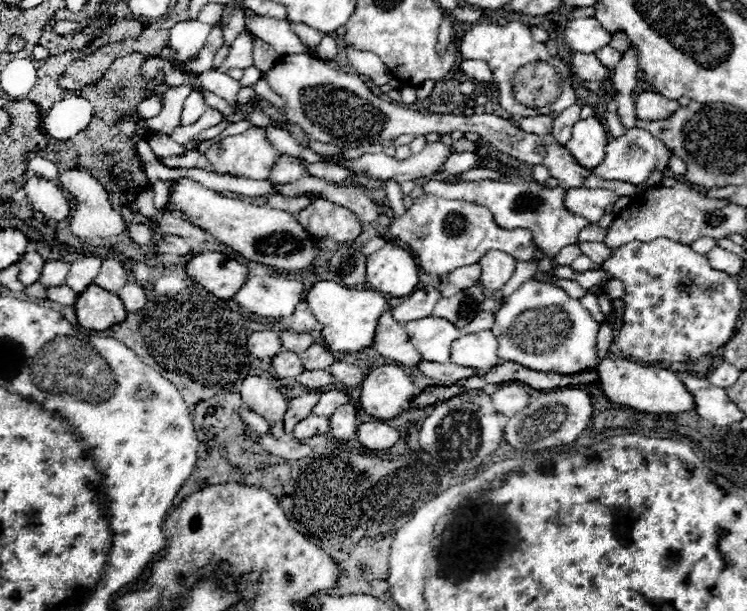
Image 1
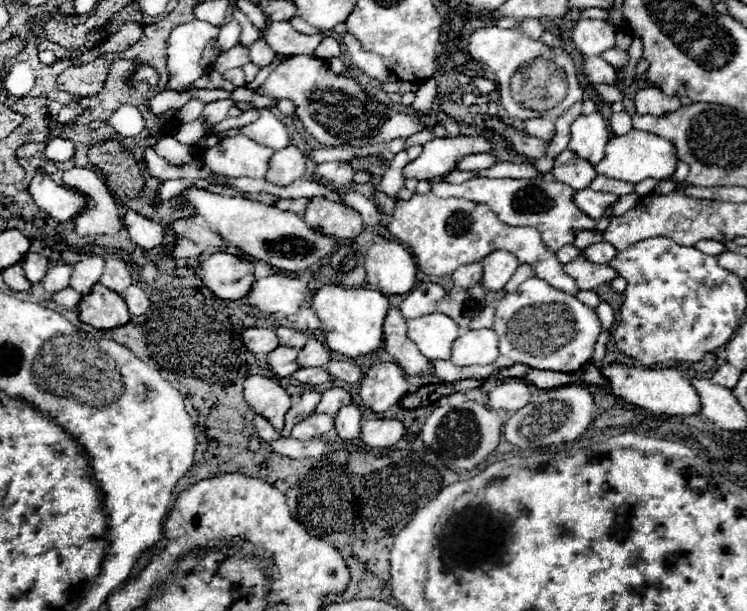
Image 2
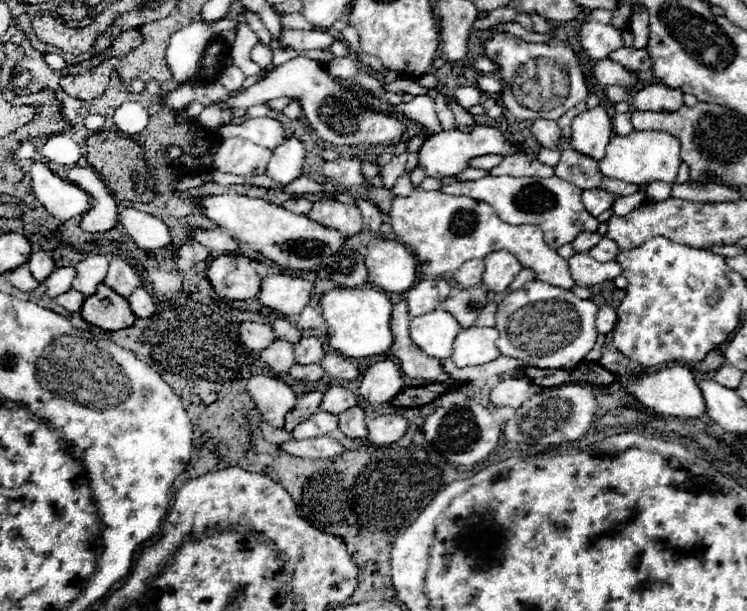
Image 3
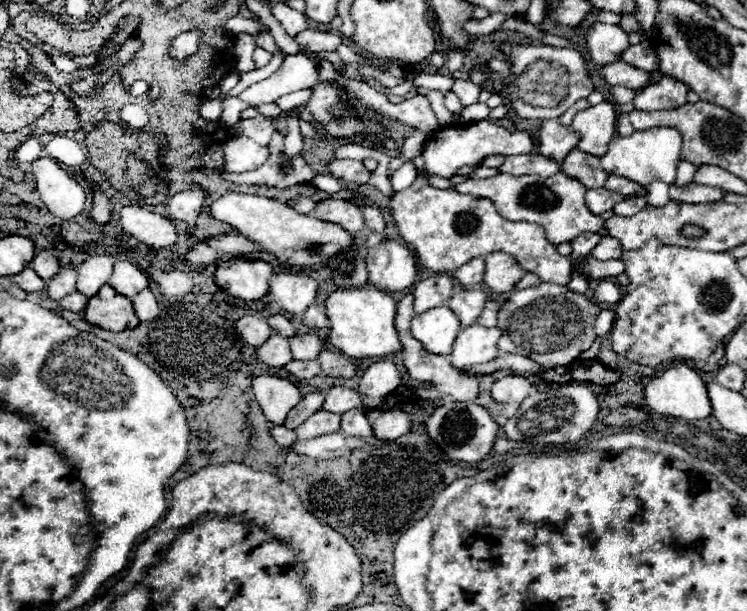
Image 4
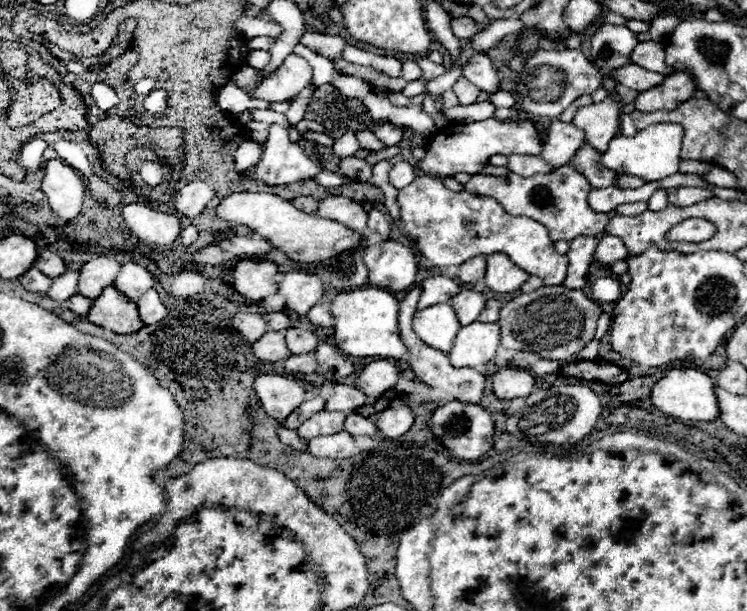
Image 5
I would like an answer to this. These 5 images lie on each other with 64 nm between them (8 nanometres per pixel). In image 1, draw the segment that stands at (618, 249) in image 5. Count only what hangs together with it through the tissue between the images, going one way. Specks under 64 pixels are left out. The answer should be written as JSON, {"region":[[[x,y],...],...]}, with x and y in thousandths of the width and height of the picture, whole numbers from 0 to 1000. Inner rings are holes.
{"region":[[[809,396],[806,399],[776,399],[776,409],[798,432],[806,432],[809,426],[814,426],[819,419],[819,409]]]}

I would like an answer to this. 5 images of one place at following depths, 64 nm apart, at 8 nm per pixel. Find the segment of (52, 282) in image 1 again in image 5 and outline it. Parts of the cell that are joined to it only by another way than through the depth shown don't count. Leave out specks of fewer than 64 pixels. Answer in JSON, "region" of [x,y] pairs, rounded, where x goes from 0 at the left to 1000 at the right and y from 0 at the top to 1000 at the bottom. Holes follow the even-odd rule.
{"region":[[[96,442],[72,455],[67,475],[62,478],[62,484],[75,494],[86,494],[99,481],[104,481],[104,445],[96,445]]]}

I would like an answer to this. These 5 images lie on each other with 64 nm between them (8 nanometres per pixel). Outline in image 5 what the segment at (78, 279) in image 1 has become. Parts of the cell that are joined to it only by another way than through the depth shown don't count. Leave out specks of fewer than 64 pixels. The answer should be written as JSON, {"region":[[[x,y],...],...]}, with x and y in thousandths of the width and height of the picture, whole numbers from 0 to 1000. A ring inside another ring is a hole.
{"region":[[[131,419],[126,426],[118,426],[107,439],[104,481],[129,491],[137,481],[137,471],[153,465],[153,452],[158,452],[158,445],[161,445],[161,432],[153,422]]]}

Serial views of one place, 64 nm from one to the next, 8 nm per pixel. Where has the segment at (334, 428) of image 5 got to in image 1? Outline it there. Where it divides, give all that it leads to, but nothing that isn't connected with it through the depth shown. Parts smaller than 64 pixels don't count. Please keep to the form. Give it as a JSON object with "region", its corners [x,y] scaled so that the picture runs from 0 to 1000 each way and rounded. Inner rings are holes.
{"region":[[[415,678],[410,687],[399,691],[391,714],[396,720],[412,720],[418,714],[428,714],[428,710],[439,710],[442,707],[442,687],[436,681],[420,681]]]}

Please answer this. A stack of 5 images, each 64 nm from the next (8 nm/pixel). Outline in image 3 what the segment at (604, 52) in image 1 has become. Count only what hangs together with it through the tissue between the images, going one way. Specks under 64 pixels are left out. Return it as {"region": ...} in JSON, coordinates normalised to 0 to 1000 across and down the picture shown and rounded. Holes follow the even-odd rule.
{"region":[[[830,79],[830,82],[825,82],[825,85],[817,88],[817,98],[830,101],[833,108],[838,108],[843,115],[851,115],[851,118],[862,118],[862,115],[873,111],[873,95],[867,92],[865,79],[859,79],[859,82]]]}

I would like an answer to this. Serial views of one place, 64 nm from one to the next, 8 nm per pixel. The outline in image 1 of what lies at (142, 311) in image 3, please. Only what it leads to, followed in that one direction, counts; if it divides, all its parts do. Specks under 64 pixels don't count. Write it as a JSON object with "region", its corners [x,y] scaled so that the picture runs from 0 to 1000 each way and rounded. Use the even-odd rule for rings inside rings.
{"region":[[[171,462],[161,478],[158,478],[161,491],[166,494],[169,507],[171,511],[187,511],[193,501],[195,501],[195,481],[193,481],[193,471],[179,465],[179,462]]]}

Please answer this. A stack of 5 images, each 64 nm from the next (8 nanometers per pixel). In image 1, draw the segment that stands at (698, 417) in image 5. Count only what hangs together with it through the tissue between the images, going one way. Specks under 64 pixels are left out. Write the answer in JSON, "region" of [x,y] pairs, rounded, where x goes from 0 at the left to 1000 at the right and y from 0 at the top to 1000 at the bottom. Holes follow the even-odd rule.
{"region":[[[809,586],[801,602],[801,622],[809,645],[827,661],[838,661],[843,668],[873,674],[873,678],[910,678],[929,671],[929,648],[924,648],[921,635],[913,628],[913,622],[889,602],[878,599],[854,599],[846,589],[838,586]]]}

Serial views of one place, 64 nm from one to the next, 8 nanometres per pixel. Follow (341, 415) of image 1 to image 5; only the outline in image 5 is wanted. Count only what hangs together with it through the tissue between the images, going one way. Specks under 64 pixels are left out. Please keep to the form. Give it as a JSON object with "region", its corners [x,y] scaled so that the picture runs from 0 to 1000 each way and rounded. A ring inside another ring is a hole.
{"region":[[[466,678],[461,691],[461,704],[471,714],[506,714],[506,697],[498,684],[487,684],[482,678]]]}

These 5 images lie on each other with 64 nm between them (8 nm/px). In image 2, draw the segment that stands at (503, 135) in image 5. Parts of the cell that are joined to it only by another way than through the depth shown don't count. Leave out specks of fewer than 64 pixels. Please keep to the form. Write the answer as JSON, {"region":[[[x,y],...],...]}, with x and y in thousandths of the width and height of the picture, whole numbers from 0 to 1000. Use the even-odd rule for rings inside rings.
{"region":[[[651,219],[581,226],[565,239],[565,252],[544,268],[541,291],[578,295],[610,278],[610,265],[629,252],[648,252],[661,242],[661,232]]]}

